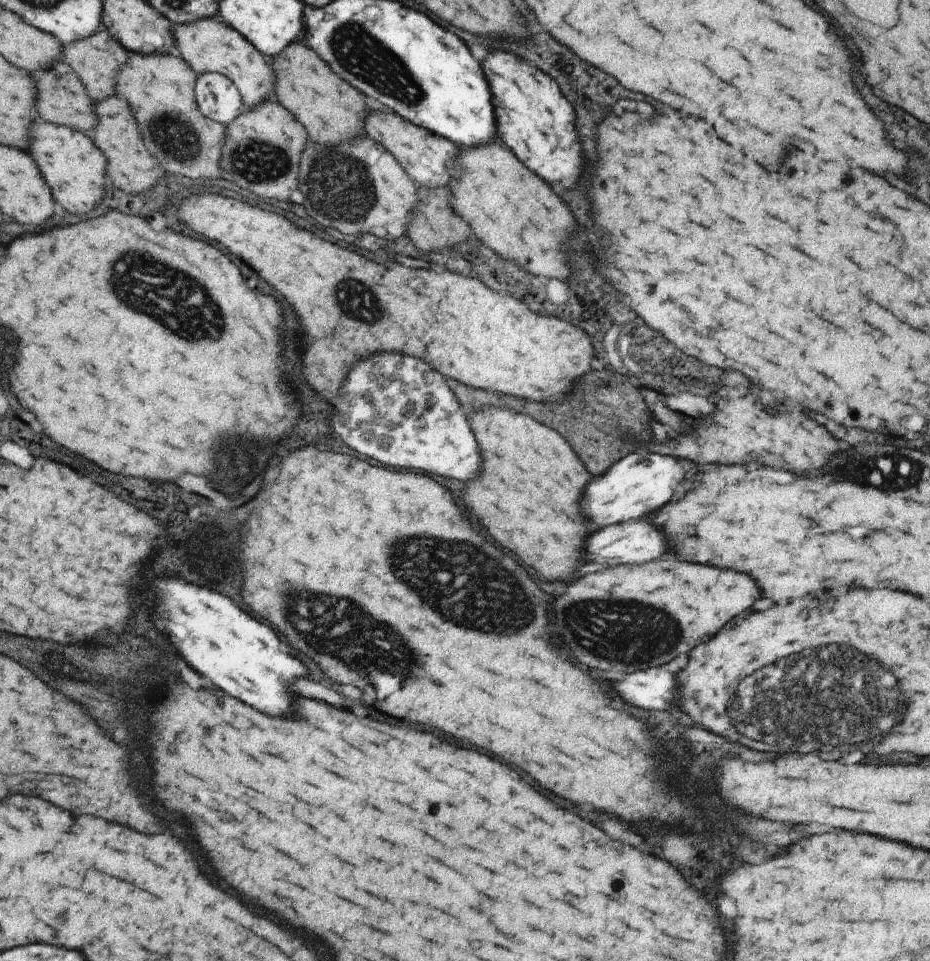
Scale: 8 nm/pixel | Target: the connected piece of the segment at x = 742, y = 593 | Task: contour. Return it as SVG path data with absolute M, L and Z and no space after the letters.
M667 552L659 560L647 564L613 566L601 572L585 574L577 582L569 584L565 594L555 600L553 616L555 630L569 652L575 656L575 660L581 660L581 664L589 668L599 668L607 672L635 672L667 664L677 656L677 644L679 654L687 654L697 644L707 642L719 632L725 622L747 610L759 598L759 594L761 592L757 584L747 574L673 560L671 552Z

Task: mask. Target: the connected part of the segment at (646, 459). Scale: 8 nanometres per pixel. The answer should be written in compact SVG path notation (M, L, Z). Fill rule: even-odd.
M627 454L623 460L613 464L603 476L595 478L587 484L583 492L583 516L593 520L599 528L607 524L617 524L623 520L639 520L643 514L651 514L659 510L665 502L673 500L679 494L685 494L689 490L685 476L691 470L691 462L661 456L661 454Z

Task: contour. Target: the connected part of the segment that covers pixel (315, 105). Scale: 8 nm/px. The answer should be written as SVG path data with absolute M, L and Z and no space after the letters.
M302 41L291 42L268 61L273 69L272 98L303 125L309 141L315 144L319 142L321 146L335 146L339 142L349 142L355 140L355 136L364 135L363 120L376 104L335 76L323 59Z

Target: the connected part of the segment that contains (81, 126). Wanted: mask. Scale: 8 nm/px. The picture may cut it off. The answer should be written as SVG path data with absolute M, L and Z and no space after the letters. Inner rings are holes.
M61 60L55 63L51 62L45 70L35 70L35 72L29 72L28 75L33 80L33 84L35 84L33 110L38 120L67 126L67 128L86 133L89 133L91 128L97 124L95 112L91 110L92 101L85 94L83 84L79 82L79 78L75 76L75 73L67 66L67 63Z

